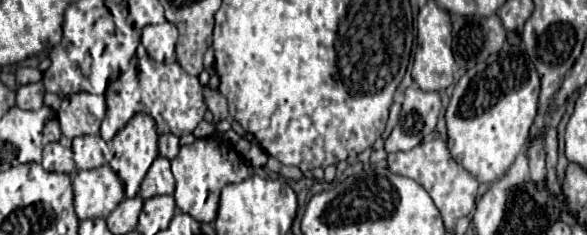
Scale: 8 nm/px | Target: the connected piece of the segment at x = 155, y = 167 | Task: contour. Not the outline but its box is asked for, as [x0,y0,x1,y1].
[140,157,174,199]

